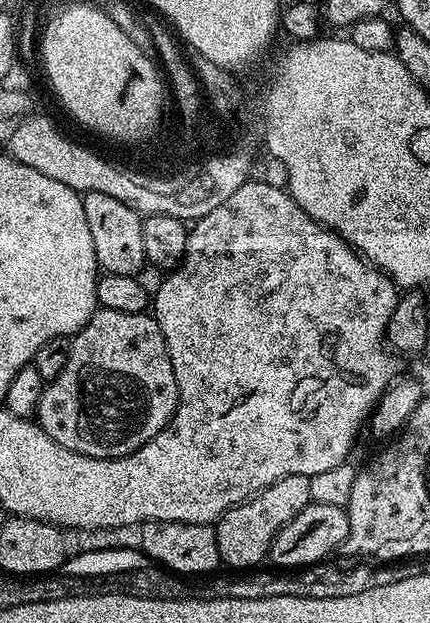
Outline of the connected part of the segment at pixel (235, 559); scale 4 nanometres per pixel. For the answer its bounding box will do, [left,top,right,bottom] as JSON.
[215,476,313,571]

